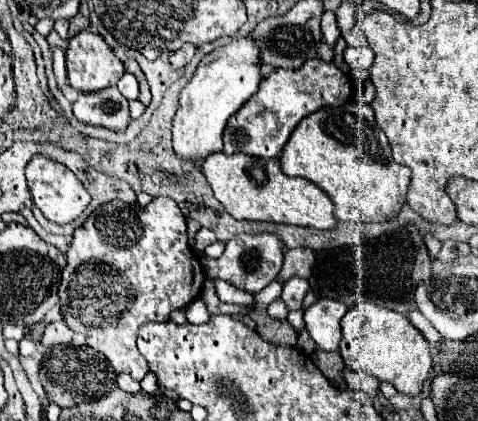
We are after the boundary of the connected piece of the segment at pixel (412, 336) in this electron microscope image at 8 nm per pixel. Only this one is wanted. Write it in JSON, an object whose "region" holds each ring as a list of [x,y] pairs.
{"region":[[[357,302],[341,320],[343,340],[339,352],[347,366],[391,382],[407,396],[419,396],[433,368],[431,348],[423,334],[399,312],[369,302]]]}

